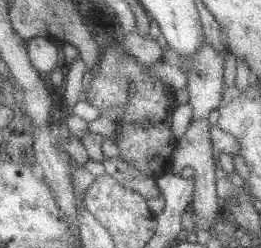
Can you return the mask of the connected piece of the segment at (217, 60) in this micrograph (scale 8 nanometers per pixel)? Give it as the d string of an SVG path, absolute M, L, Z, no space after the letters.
M220 36L221 43L224 45L222 53L215 54L213 48L209 46L205 41L202 46L197 50L194 57L180 57L176 51L173 51L170 47L165 50L165 56L161 59L164 63L169 65L175 65L185 73L186 76L186 90L188 91L187 104L191 105L191 118L189 124L200 119L207 119L209 112L213 109L217 109L221 103L223 89L223 66L224 59L227 54L231 54L226 49L226 43L224 43L224 37Z

